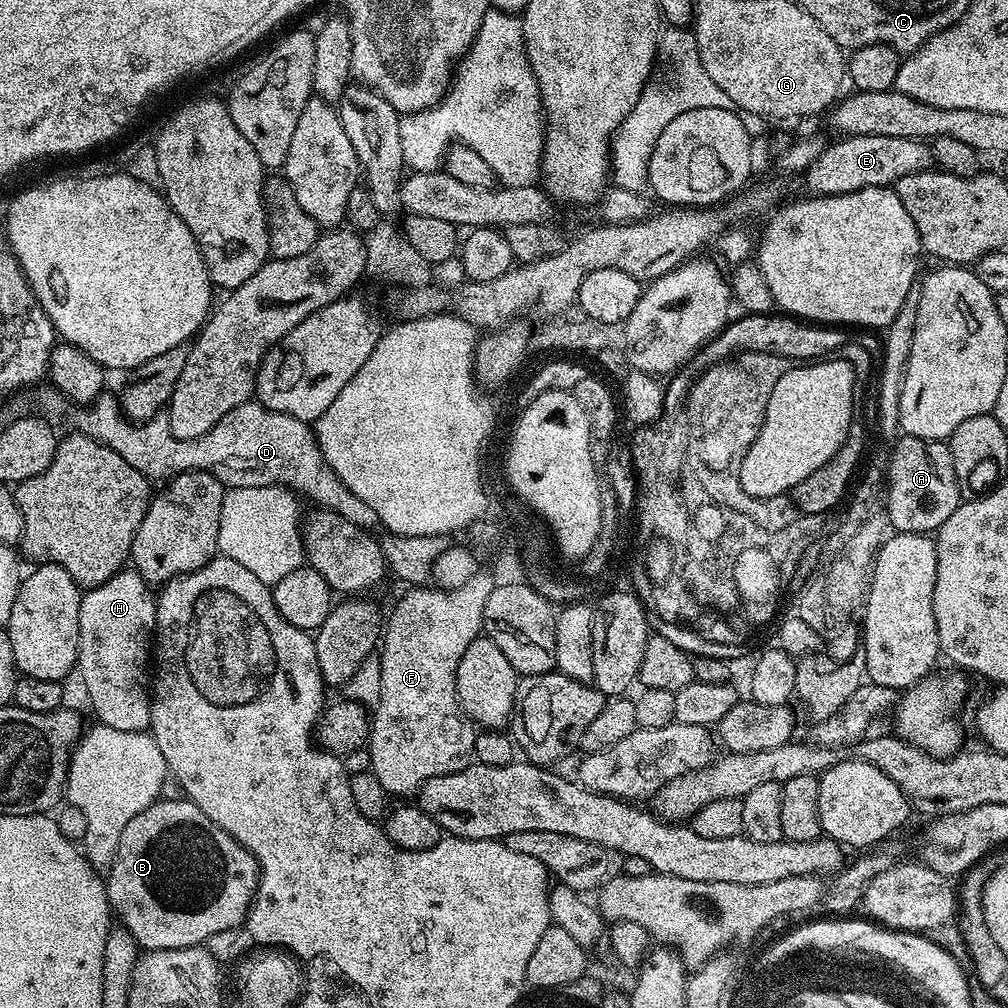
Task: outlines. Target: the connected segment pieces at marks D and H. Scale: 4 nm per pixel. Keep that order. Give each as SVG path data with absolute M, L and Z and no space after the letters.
M48 390L44 404L68 416L75 431L89 436L122 454L134 470L147 476L149 481L167 482L183 472L209 472L224 484L225 489L260 489L287 487L310 498L317 507L339 514L346 521L374 532L381 527L378 514L357 497L326 462L316 440L315 431L307 421L292 415L272 411L257 400L234 406L206 434L189 440L174 438L167 415L157 414L143 422L133 422L125 416L121 401L114 395L102 394L90 406L74 406L63 393Z
M135 570L118 571L106 582L102 582L102 586L89 588L80 597L76 668L84 683L84 692L96 711L95 719L114 730L142 732L152 723L150 657L154 652L156 602L153 589Z

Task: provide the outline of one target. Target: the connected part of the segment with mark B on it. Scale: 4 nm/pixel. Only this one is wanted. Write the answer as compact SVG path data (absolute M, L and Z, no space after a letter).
M161 798L146 810L142 810L142 814L138 814L138 818L130 818L126 830L122 830L122 842L118 842L118 854L106 873L109 906L118 917L119 923L134 937L141 949L150 952L167 948L195 948L203 945L212 934L243 925L248 919L248 909L251 908L252 900L256 896L258 881L260 881L260 868L256 864L256 857L252 855L251 850L242 847L233 836L226 834L226 830L222 830L222 826L210 822L210 818L206 818L206 814L202 814L202 810L198 810L196 803L187 798Z

